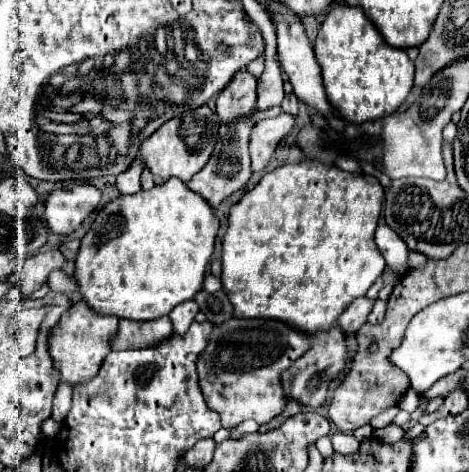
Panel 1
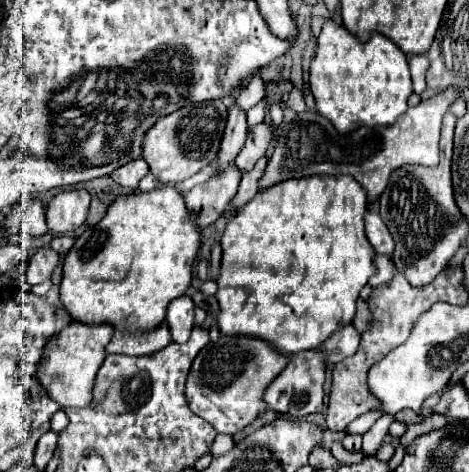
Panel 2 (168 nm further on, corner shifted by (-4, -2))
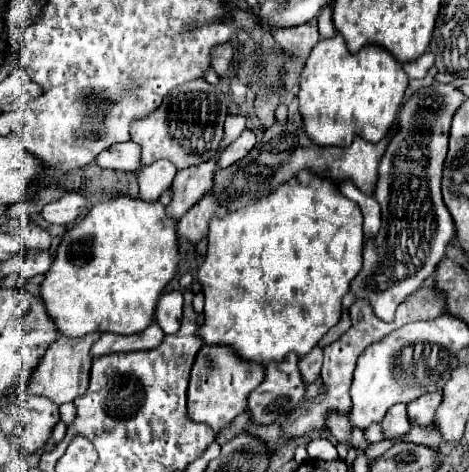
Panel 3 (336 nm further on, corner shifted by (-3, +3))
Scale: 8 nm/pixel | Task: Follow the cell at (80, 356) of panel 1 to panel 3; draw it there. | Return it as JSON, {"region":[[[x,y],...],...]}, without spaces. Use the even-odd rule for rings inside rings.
{"region":[[[98,332],[86,334],[82,338],[58,336],[58,340],[54,344],[50,344],[50,348],[46,350],[38,368],[34,370],[30,386],[28,386],[28,394],[46,396],[58,406],[66,404],[66,402],[72,402],[76,396],[84,394],[86,388],[88,388],[88,374],[90,374],[90,366],[92,366],[90,348],[98,340],[98,336],[100,336]]]}

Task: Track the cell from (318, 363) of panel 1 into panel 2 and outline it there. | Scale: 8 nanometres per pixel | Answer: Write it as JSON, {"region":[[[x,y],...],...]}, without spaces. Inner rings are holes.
{"region":[[[319,347],[315,351],[301,351],[299,355],[291,355],[287,367],[271,381],[263,399],[273,411],[291,415],[295,419],[319,413],[323,411],[325,371],[327,371],[327,359],[323,359],[323,351],[319,351]]]}

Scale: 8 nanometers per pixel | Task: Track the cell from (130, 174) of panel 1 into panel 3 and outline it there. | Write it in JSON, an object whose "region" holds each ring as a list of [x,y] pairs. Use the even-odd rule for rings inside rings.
{"region":[[[132,140],[128,142],[118,142],[110,146],[108,150],[100,152],[96,158],[98,166],[102,168],[112,168],[112,170],[124,170],[124,172],[136,172],[140,164],[140,146]]]}

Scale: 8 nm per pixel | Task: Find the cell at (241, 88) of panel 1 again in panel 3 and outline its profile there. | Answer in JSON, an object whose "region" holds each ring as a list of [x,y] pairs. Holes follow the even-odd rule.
{"region":[[[216,158],[180,170],[172,184],[172,200],[166,206],[166,214],[174,220],[180,220],[190,210],[190,206],[194,206],[194,202],[198,202],[202,196],[210,192],[214,170]]]}

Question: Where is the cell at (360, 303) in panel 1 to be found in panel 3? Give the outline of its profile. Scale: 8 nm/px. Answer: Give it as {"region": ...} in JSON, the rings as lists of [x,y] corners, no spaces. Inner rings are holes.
{"region":[[[316,346],[310,354],[306,354],[306,356],[298,362],[298,368],[300,368],[300,374],[302,374],[302,382],[312,384],[312,382],[318,378],[320,368],[322,368],[322,356],[324,356],[324,350]]]}

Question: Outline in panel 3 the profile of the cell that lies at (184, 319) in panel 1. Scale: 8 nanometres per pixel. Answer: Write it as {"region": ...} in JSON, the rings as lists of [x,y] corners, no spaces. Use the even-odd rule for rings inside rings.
{"region":[[[174,290],[170,294],[162,294],[154,310],[154,320],[164,330],[164,334],[178,332],[180,318],[182,318],[182,292]]]}

